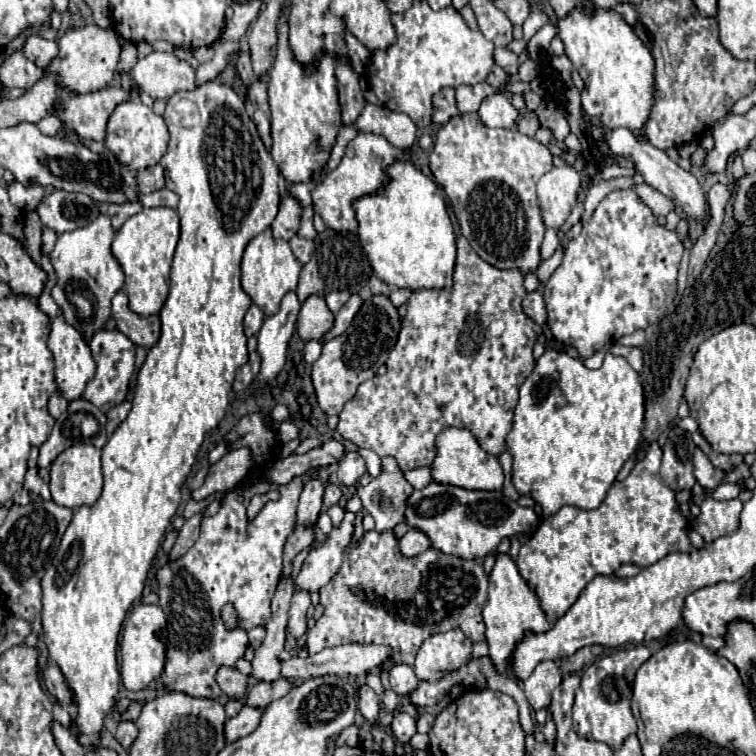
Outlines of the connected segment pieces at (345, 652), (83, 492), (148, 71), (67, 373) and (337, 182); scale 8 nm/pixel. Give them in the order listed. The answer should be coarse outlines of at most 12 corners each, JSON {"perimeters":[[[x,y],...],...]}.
{"perimeters":[[[346,644],[282,662],[282,676],[358,676],[378,670],[388,646]],[[66,448],[50,468],[58,506],[94,504],[102,492],[100,450]],[[150,52],[134,82],[152,98],[194,90],[194,70],[170,52]],[[62,316],[48,348],[58,390],[80,398],[96,370],[88,344]],[[358,134],[340,166],[312,190],[312,208],[336,232],[354,232],[352,202],[408,160],[384,136]]]}

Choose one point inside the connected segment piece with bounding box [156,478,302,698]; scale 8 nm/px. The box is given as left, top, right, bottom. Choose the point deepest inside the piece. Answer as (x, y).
(234, 561)

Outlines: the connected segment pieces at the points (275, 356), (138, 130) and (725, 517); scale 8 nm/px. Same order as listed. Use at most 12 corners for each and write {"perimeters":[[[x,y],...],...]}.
{"perimeters":[[[288,292],[258,332],[266,388],[284,368],[300,302]],[[136,100],[114,108],[104,144],[134,172],[168,148],[162,116]],[[704,498],[696,532],[714,542],[736,532],[742,502]]]}

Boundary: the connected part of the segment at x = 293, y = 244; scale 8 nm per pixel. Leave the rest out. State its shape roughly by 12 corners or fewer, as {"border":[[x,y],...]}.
{"border":[[294,236],[288,240],[296,260],[310,260],[314,242]]}

